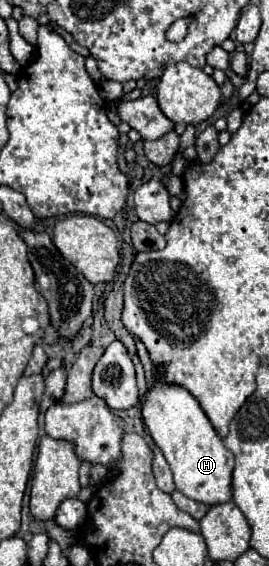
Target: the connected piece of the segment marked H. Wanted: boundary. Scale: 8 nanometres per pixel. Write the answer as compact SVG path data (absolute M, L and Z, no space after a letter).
M156 374L156 386L152 390L146 392L146 400L144 400L144 408L142 408L142 416L146 422L146 428L150 430L152 440L156 442L156 446L162 450L172 474L174 474L174 482L176 482L176 490L180 490L184 496L208 504L208 506L216 506L216 504L224 504L232 500L232 470L234 470L234 456L230 450L224 448L222 438L216 434L216 430L212 428L208 416L204 414L204 410L200 408L200 404L196 402L196 398L174 384L168 384L164 380L158 378Z

